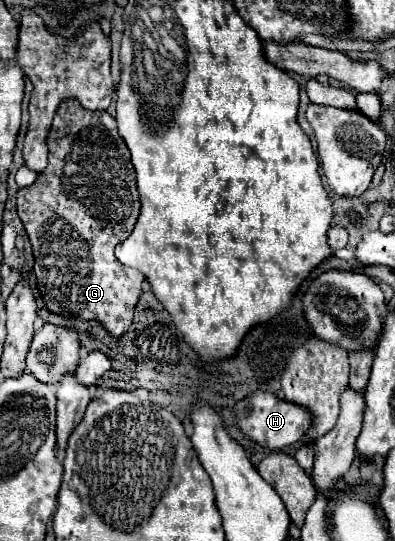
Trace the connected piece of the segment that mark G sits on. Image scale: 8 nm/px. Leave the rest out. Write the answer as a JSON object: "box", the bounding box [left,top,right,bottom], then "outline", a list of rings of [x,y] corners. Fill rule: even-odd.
{"box":[16,99,144,335],"outline":[[[68,99],[68,101],[64,101],[58,107],[58,111],[54,115],[54,125],[52,125],[52,131],[50,131],[46,143],[48,143],[48,167],[38,173],[38,179],[30,187],[22,187],[16,193],[18,217],[22,219],[24,227],[26,227],[26,233],[30,237],[30,241],[32,241],[32,249],[34,249],[34,273],[36,273],[36,281],[38,281],[40,293],[42,293],[42,297],[46,301],[46,307],[50,311],[60,313],[60,315],[74,315],[78,319],[98,319],[100,323],[104,323],[104,327],[112,335],[122,335],[132,323],[134,305],[136,305],[136,301],[140,297],[140,291],[142,291],[140,285],[144,281],[144,275],[138,269],[120,265],[120,261],[114,257],[114,247],[130,235],[130,231],[134,229],[134,223],[138,219],[138,213],[140,213],[140,201],[138,201],[138,189],[136,189],[136,173],[134,173],[134,167],[132,167],[132,161],[130,161],[130,151],[128,151],[124,139],[120,137],[120,133],[116,129],[116,121],[114,121],[112,115],[108,115],[106,111],[88,111],[76,99]]]}

